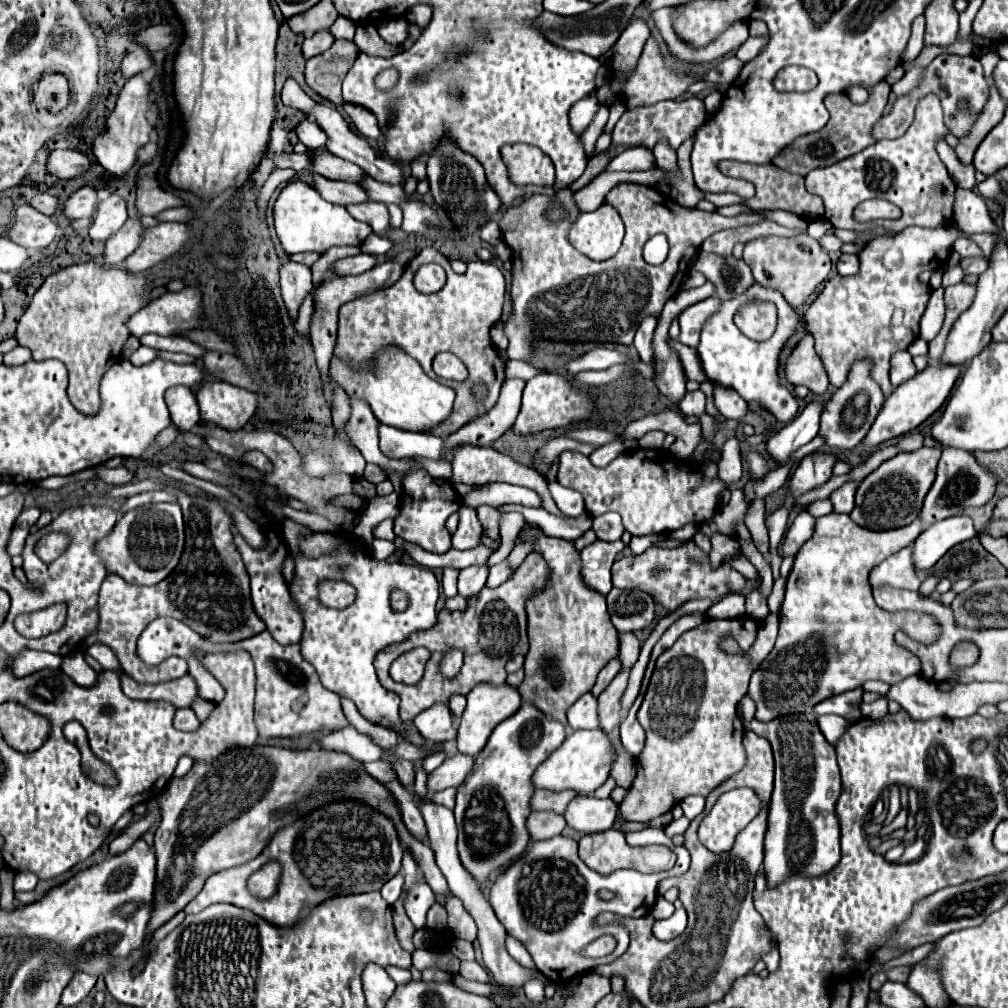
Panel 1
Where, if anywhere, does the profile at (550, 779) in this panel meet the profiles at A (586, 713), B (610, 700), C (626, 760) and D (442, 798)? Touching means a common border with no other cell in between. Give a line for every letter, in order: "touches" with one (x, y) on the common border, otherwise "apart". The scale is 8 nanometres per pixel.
A: touches (584, 729)
B: touches (604, 732)
C: touches (614, 755)
D: apart

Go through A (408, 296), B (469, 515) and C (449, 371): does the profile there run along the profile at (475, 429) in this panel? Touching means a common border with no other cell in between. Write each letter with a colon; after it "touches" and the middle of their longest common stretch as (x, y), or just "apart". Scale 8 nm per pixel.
A: touches (478, 416)
B: apart
C: apart

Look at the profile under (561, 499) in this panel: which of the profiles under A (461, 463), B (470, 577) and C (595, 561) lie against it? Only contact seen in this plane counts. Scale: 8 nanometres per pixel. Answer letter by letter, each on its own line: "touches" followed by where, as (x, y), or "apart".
A: touches (554, 500)
B: apart
C: apart

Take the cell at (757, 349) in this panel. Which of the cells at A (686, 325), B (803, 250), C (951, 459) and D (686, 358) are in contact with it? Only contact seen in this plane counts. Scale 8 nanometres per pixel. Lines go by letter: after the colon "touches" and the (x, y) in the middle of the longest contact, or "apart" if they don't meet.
A: touches (706, 322)
B: touches (778, 291)
C: apart
D: touches (701, 363)

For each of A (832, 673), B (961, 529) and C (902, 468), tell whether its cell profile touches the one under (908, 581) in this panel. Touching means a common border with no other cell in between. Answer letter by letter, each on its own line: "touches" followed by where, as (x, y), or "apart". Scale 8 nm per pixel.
A: touches (881, 562)
B: touches (912, 561)
C: apart

